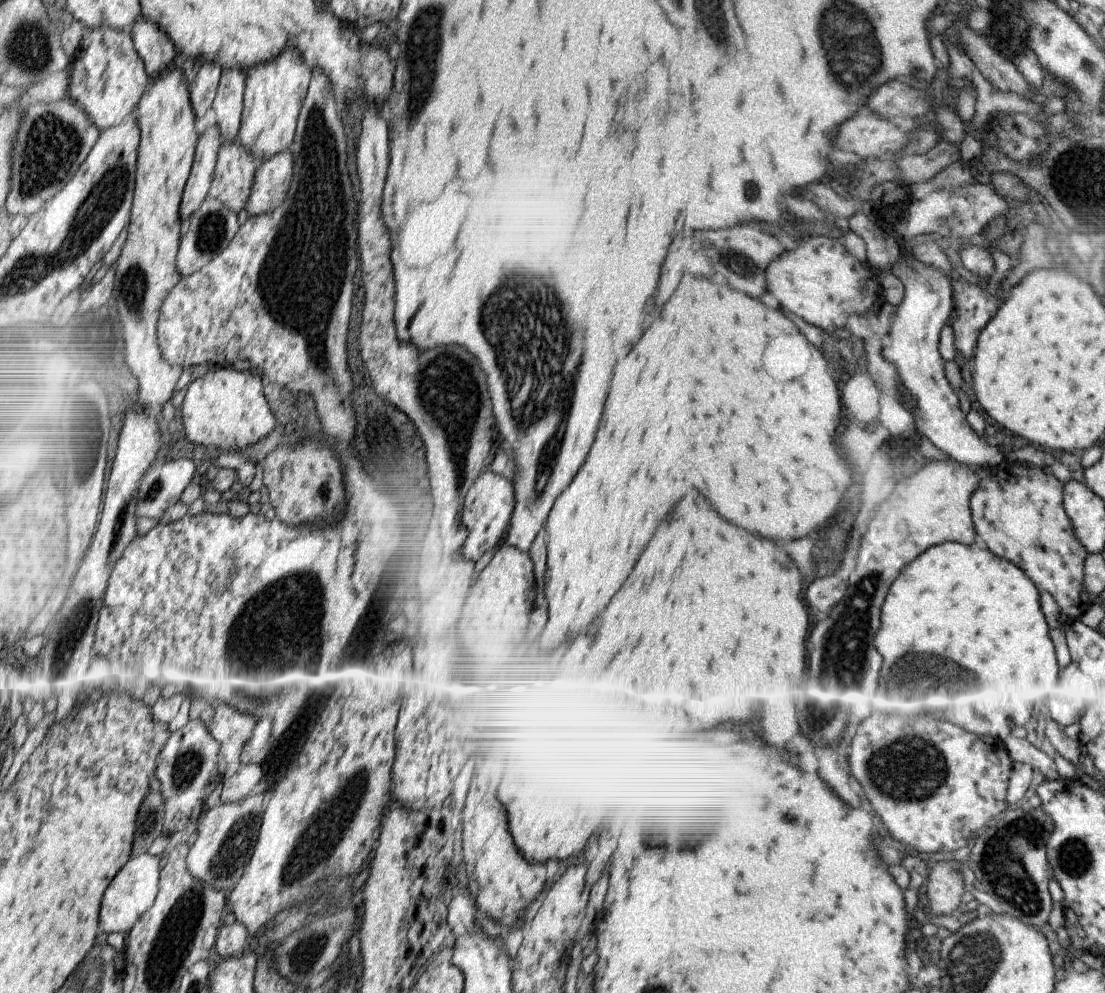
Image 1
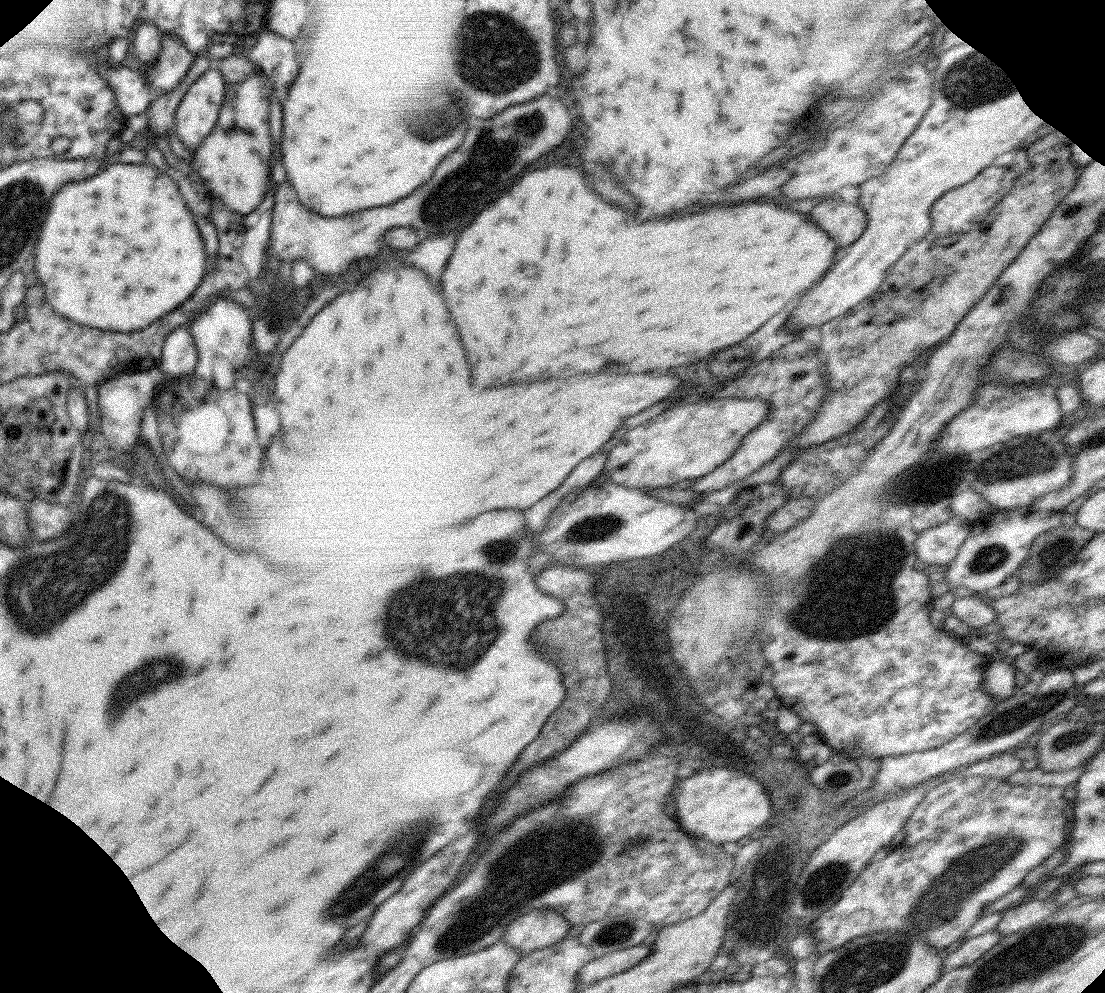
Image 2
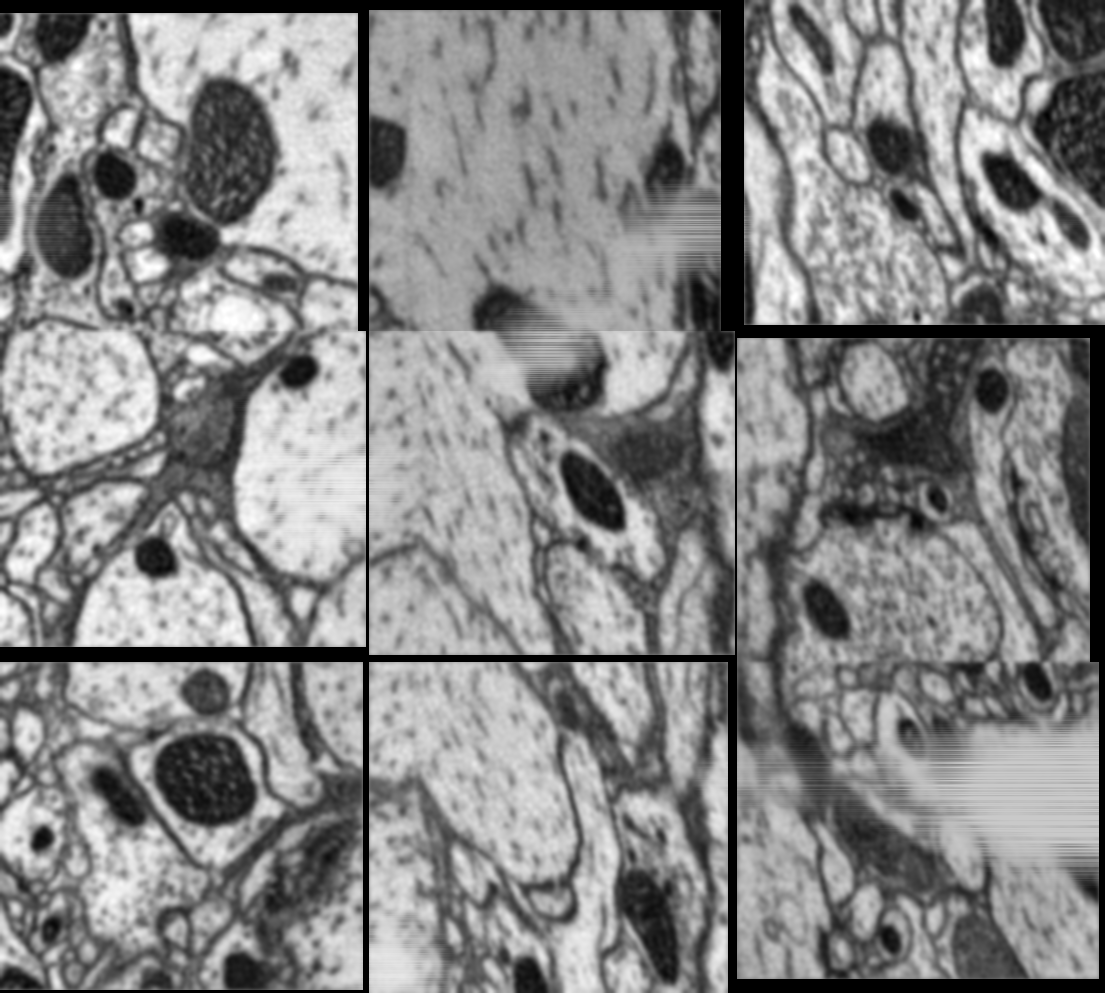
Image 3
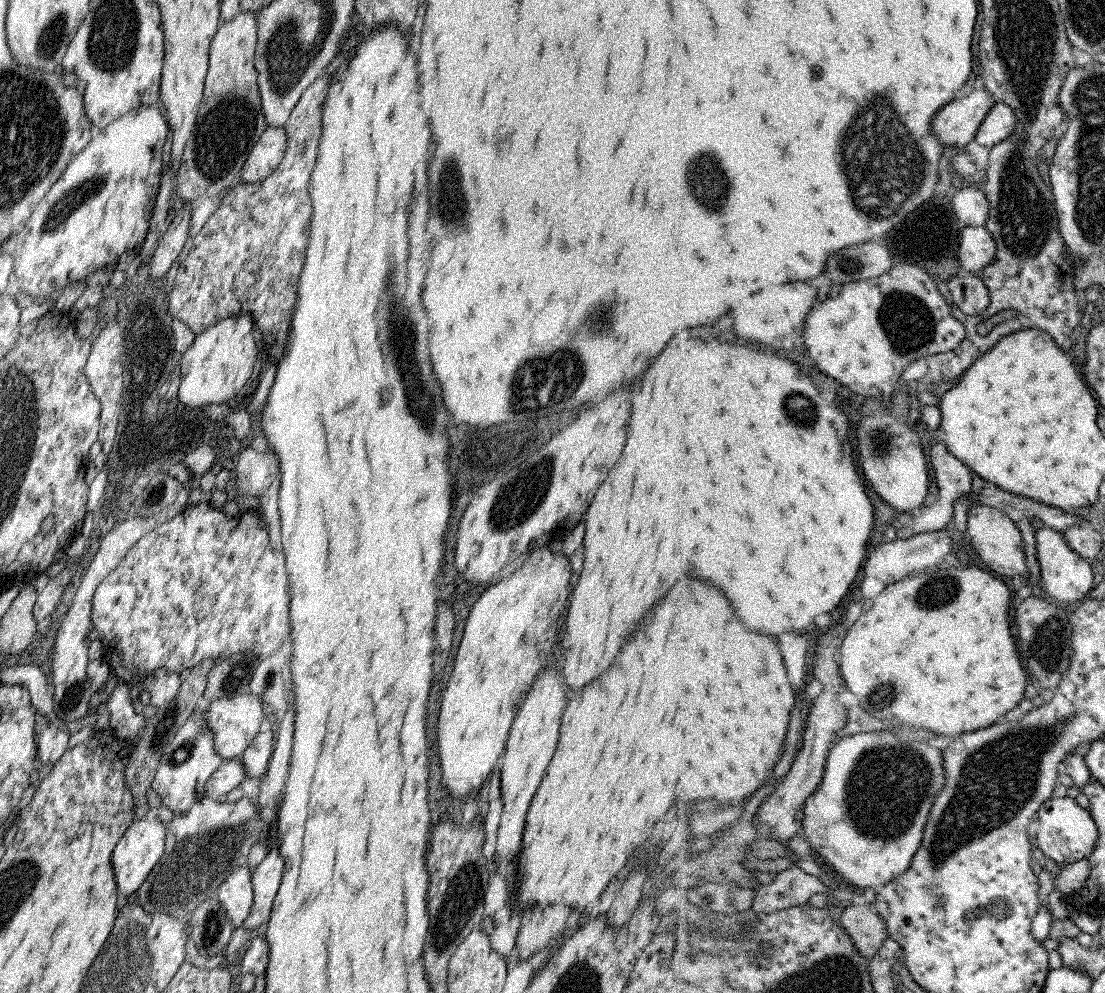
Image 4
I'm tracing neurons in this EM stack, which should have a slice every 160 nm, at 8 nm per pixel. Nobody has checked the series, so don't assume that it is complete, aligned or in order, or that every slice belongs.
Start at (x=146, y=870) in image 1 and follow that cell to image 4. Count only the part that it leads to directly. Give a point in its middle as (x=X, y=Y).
(x=140, y=847)

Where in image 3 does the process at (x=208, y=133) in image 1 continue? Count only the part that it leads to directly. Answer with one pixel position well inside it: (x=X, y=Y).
(x=939, y=224)

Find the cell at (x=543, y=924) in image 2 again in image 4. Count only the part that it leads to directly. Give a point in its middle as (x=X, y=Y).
(x=265, y=154)

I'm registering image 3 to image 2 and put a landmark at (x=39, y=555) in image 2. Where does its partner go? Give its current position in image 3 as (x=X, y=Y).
(x=212, y=114)

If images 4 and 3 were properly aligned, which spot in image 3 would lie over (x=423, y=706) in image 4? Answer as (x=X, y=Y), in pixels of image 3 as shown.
(x=672, y=705)

